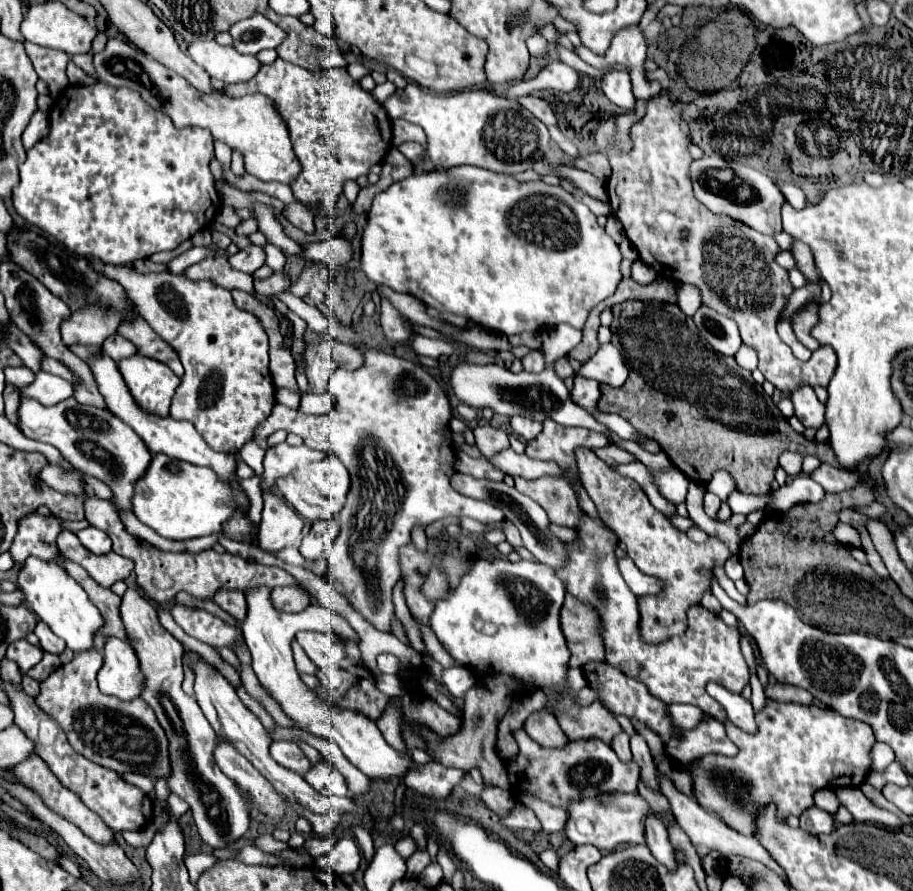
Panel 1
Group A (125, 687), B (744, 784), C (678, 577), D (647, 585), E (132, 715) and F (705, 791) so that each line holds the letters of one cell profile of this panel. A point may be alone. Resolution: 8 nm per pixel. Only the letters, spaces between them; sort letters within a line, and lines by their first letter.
A
B F
C
D
E

